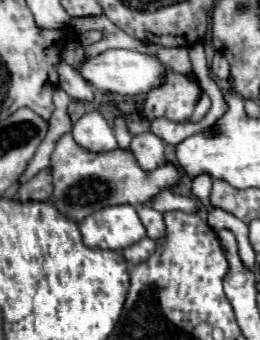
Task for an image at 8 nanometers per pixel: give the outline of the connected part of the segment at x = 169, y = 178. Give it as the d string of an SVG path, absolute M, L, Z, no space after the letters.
M64 134L50 156L50 174L54 182L52 204L56 210L72 222L82 222L86 216L96 212L98 208L112 204L146 204L160 190L178 184L178 168L174 164L164 164L156 168L152 174L140 170L130 150L112 150L108 154L92 154L80 146L76 146L72 134Z

